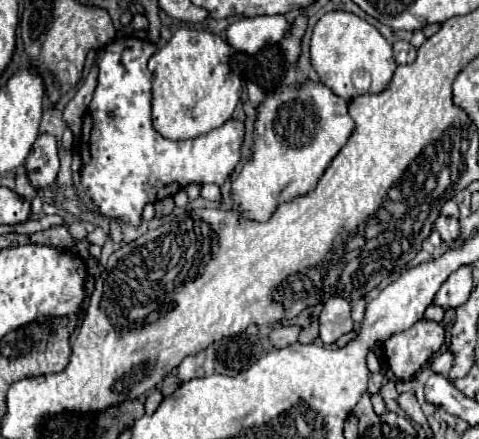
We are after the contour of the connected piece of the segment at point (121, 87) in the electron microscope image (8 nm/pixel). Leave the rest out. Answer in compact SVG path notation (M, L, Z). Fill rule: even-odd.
M125 36L109 42L105 48L97 52L99 80L83 120L83 132L81 132L81 144L79 144L79 154L83 160L81 184L85 186L87 196L99 206L101 214L109 218L117 216L123 222L129 222L135 226L141 222L141 210L147 202L157 202L167 196L173 196L177 190L185 188L191 182L223 184L239 162L239 156L241 156L239 150L245 136L243 122L237 122L237 120L229 120L223 126L211 130L209 134L197 136L193 140L183 140L183 142L173 142L157 134L151 126L151 76L147 70L147 60L153 56L155 50L157 48L151 40Z

